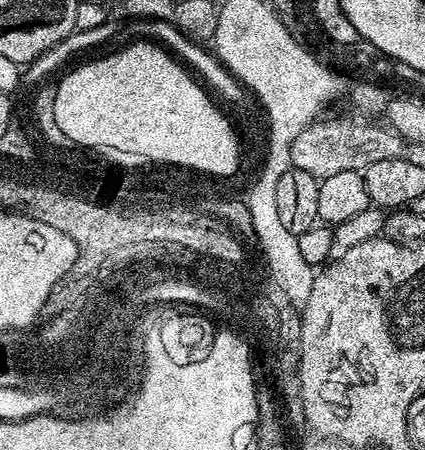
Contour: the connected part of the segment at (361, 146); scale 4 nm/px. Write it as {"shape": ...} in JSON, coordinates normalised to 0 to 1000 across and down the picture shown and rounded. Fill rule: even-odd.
{"shape":[[[784,260],[776,269],[746,264],[696,302],[685,324],[685,367],[704,380],[722,380],[722,389],[760,396],[788,389],[798,380],[835,380],[847,384],[873,362],[892,362],[901,353],[929,353],[953,338],[955,316],[925,287],[899,278],[866,278],[866,267],[819,269],[812,260]]]}

